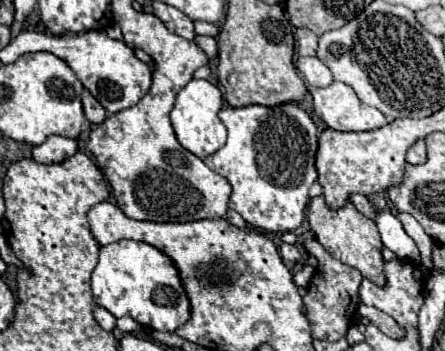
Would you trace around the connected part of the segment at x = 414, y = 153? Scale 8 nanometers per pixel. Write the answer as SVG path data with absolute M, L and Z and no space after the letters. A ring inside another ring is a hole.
M421 139L421 141L417 141L417 143L413 143L413 145L409 147L409 151L407 151L407 161L409 161L411 165L421 165L425 159L427 159L427 149L425 149L425 141Z

